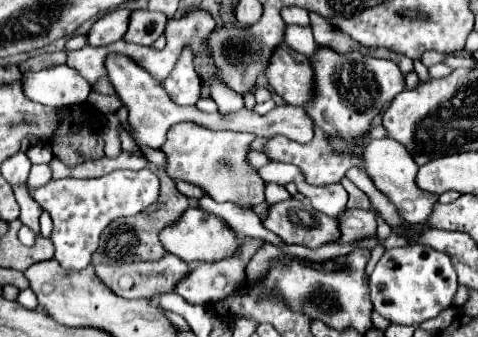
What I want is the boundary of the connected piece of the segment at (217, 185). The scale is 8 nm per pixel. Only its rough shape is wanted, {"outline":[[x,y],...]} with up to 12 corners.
{"outline":[[169,128],[165,172],[215,202],[253,208],[265,182],[251,132]]}

